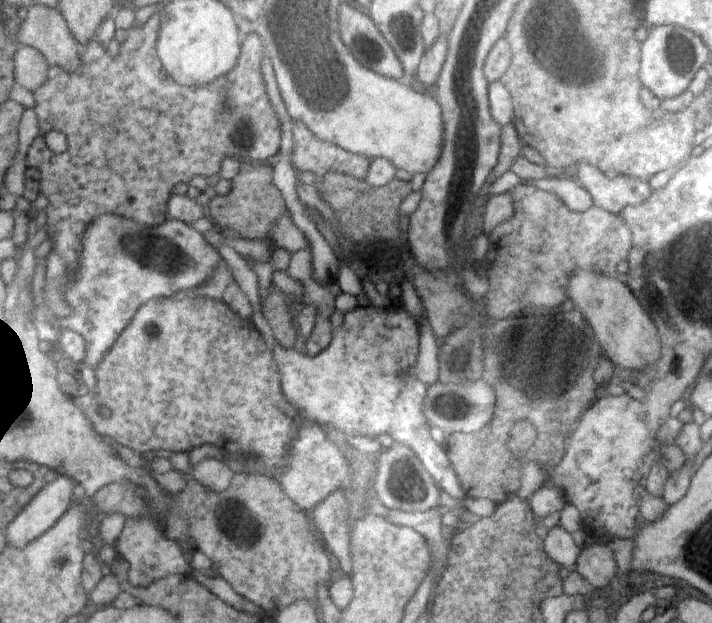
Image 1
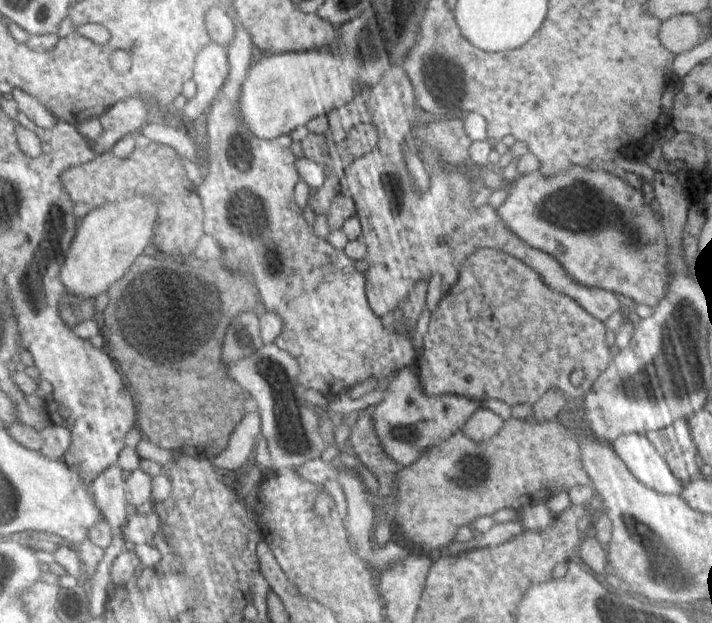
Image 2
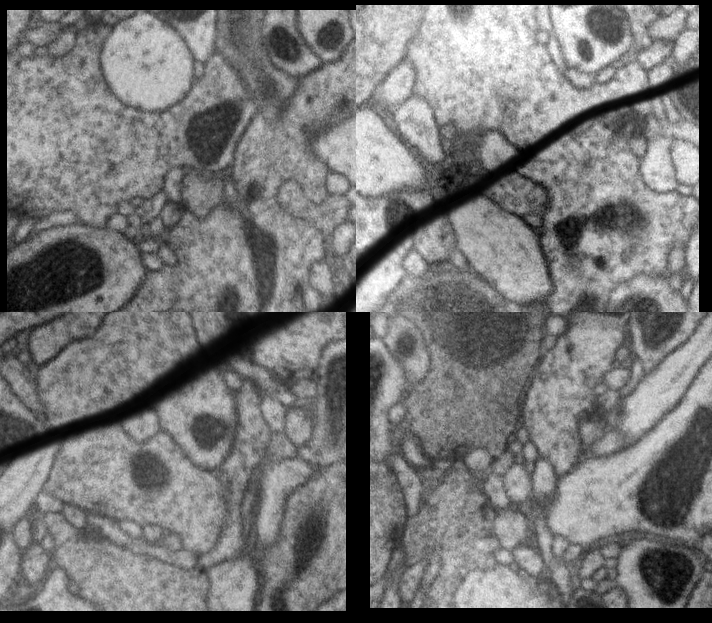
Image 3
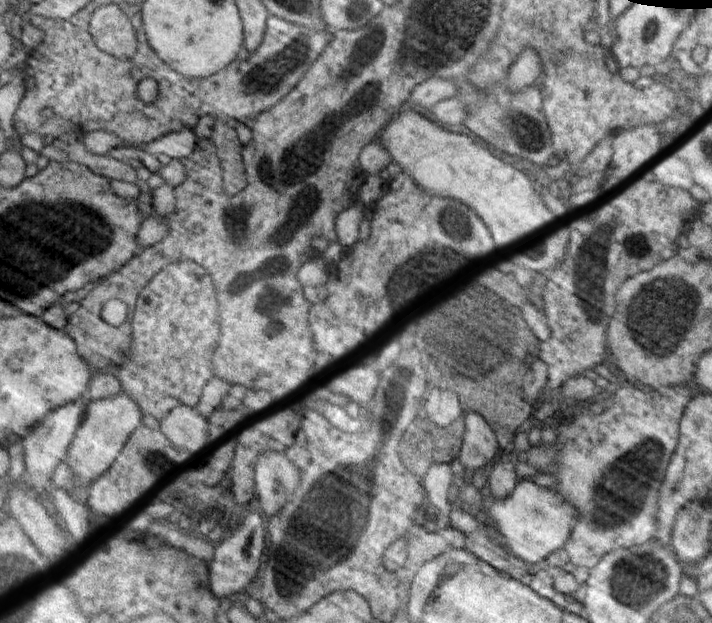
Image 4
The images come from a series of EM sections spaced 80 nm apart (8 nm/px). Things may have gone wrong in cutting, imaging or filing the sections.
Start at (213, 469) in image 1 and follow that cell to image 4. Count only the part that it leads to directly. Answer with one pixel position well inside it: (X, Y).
(187, 429)

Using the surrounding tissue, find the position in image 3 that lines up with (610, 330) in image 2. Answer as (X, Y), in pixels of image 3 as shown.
(29, 376)

